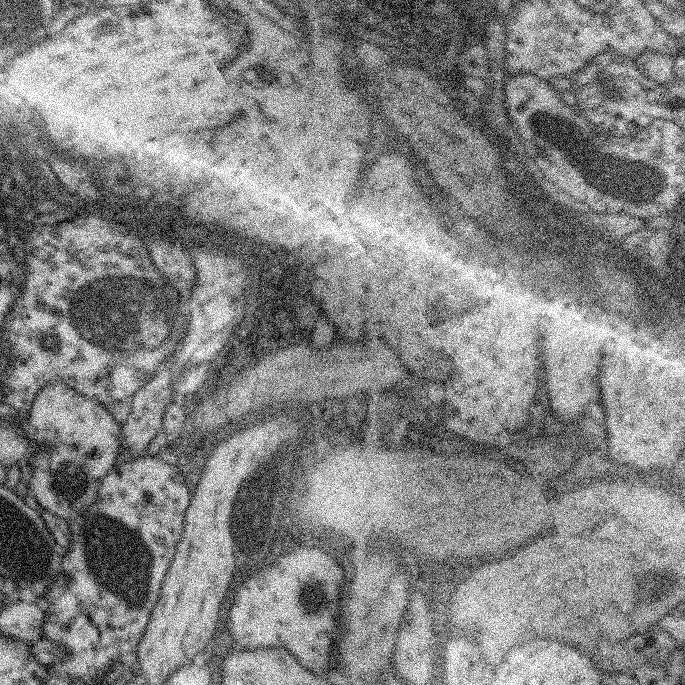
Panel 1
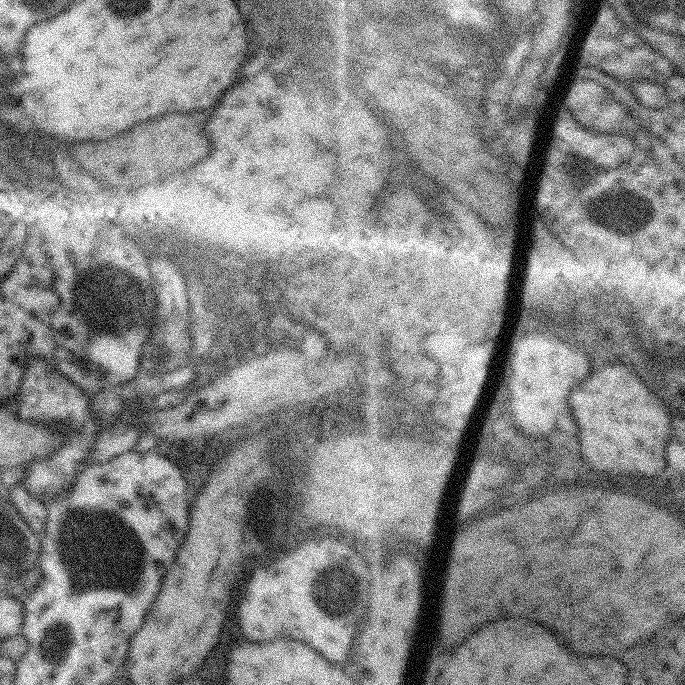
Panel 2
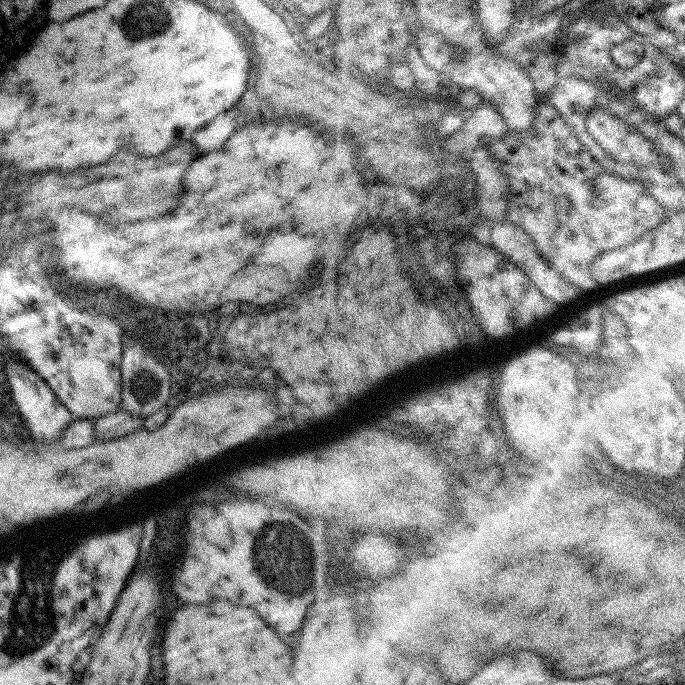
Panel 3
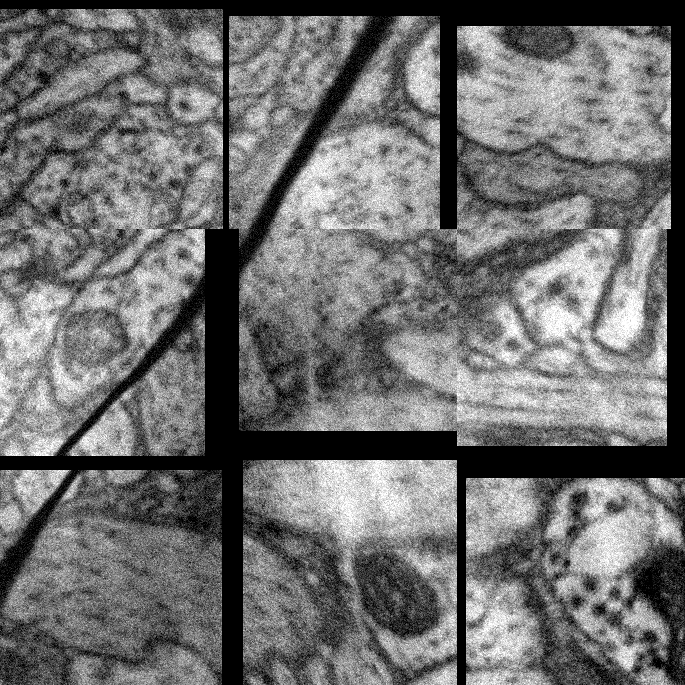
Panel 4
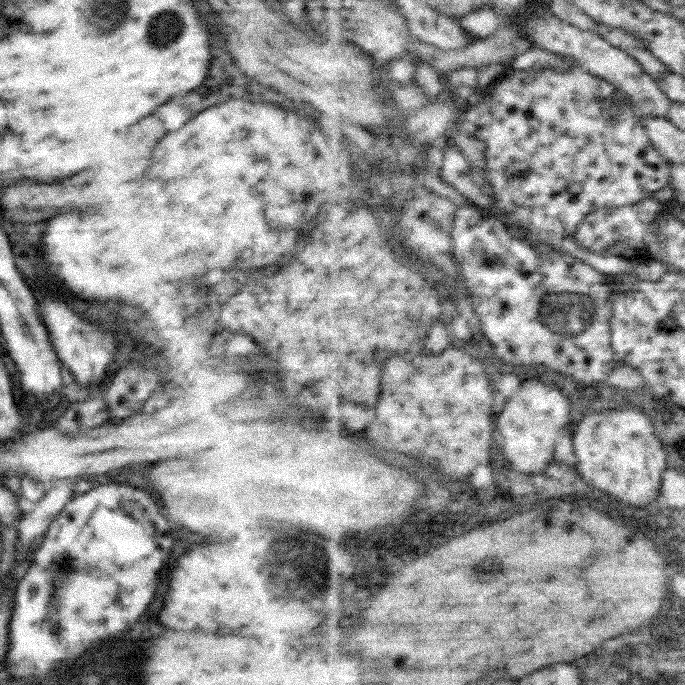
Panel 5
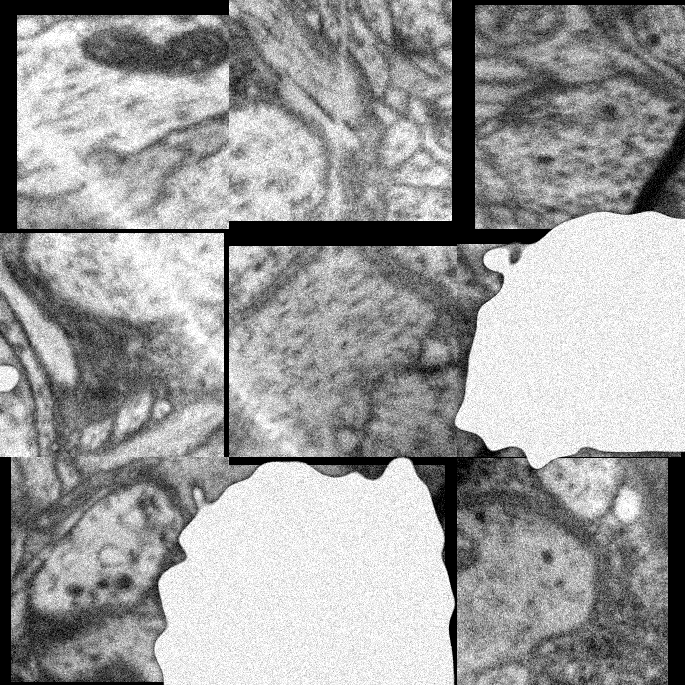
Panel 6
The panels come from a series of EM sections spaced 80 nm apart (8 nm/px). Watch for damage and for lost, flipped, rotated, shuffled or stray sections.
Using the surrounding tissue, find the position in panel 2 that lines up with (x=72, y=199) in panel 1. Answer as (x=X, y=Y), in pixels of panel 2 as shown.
(x=59, y=169)

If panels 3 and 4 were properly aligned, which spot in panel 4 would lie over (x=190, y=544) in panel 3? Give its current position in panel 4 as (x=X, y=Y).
(x=505, y=617)

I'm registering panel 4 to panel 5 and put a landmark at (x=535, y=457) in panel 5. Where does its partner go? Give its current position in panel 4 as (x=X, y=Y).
(x=123, y=481)

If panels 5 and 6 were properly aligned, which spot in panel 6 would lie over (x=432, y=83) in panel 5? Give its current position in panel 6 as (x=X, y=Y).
(x=420, y=100)

